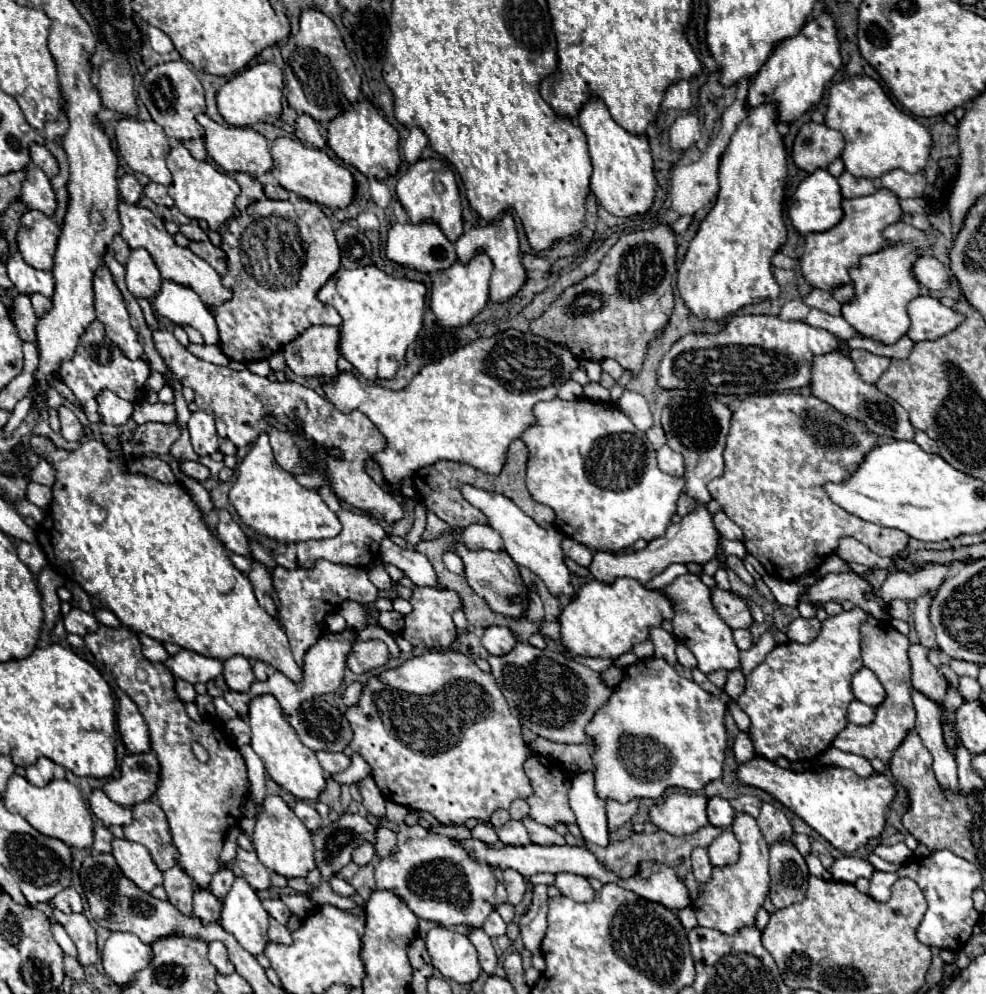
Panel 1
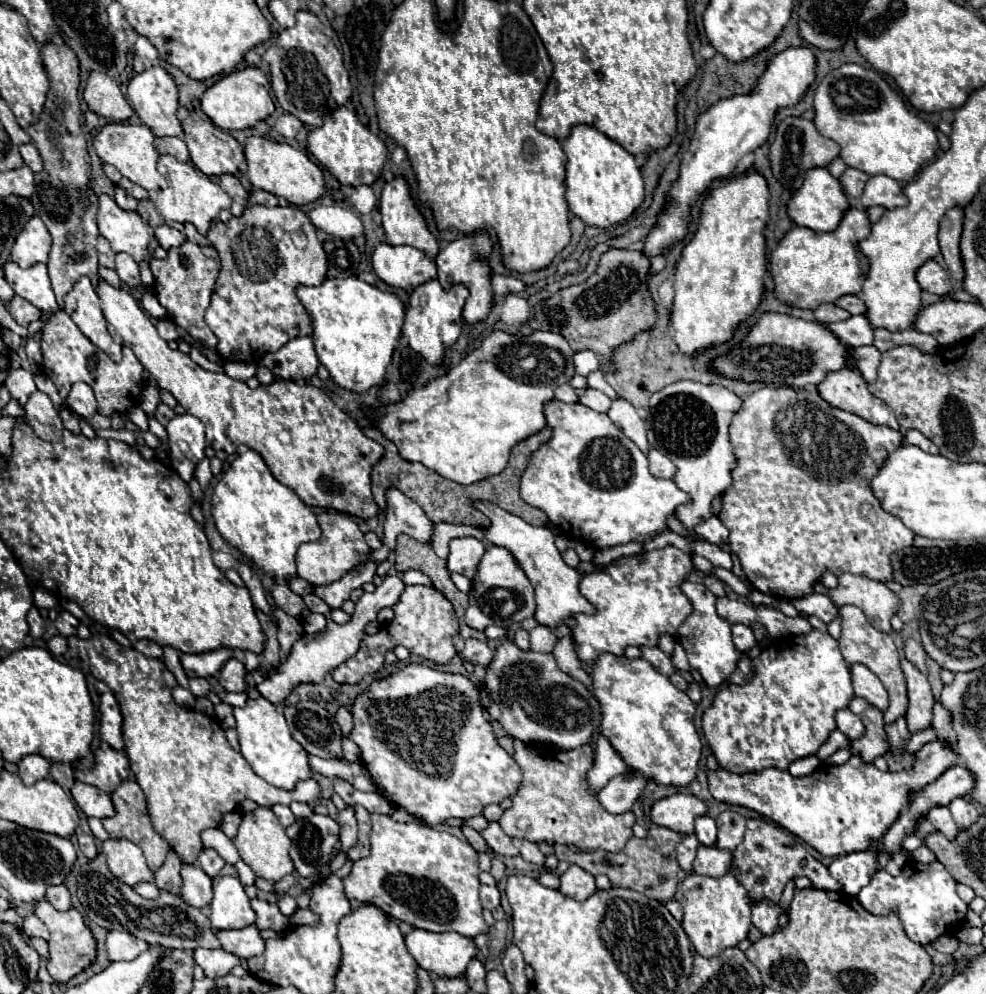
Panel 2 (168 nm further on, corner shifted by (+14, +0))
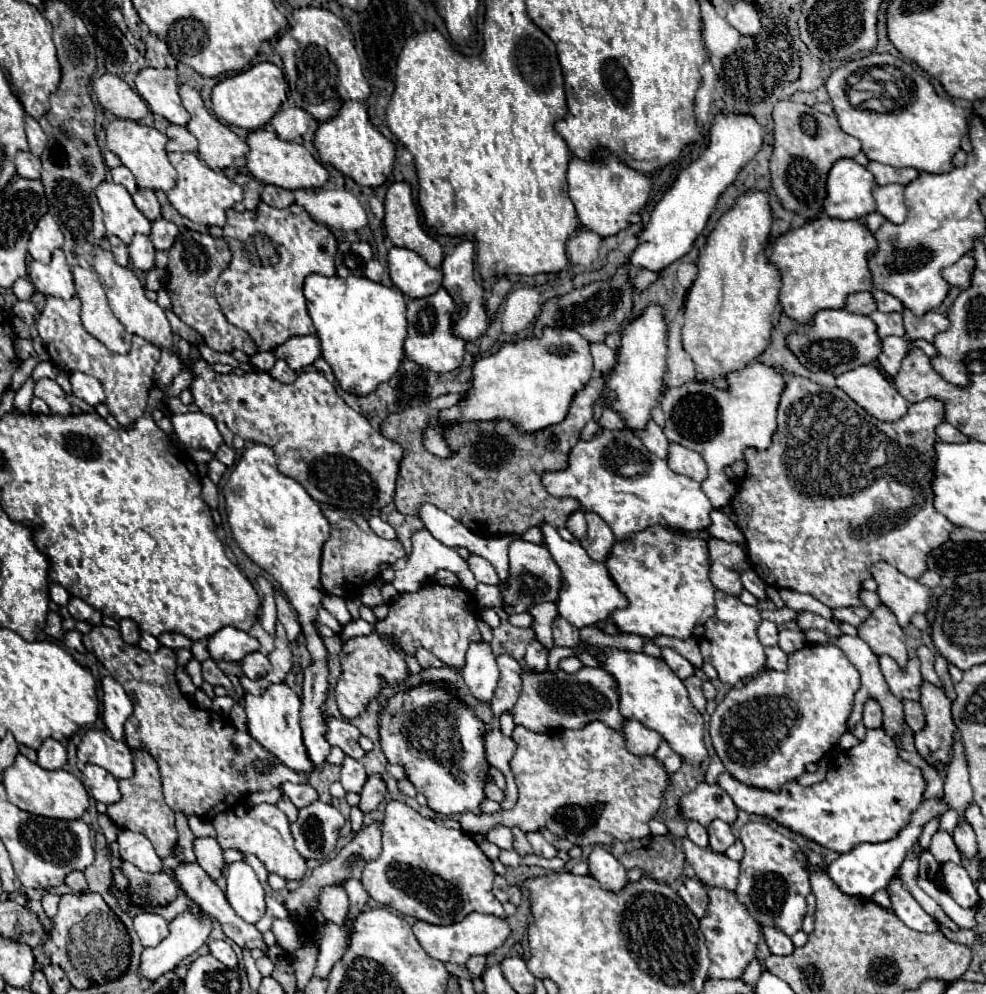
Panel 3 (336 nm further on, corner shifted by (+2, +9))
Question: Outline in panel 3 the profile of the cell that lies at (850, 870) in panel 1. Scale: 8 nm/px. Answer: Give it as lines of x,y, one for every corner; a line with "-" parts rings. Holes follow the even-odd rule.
925,799
919,809
913,813
913,819
909,821
909,825
905,829
901,829
901,833
885,843
861,843
857,845
853,851
841,855
837,861
833,861
827,871
831,875
831,879
835,881
837,889
845,895
853,895
853,897
865,897
869,899
875,891
887,887
889,879
893,879
893,875
897,873
901,861
907,857
907,853
911,851
911,847
917,843
921,829
927,821
931,821
933,817
945,813
949,807
945,805
945,801
937,801
937,799

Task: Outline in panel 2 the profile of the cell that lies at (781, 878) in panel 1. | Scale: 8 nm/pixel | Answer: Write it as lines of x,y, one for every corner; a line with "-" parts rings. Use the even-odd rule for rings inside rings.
753,900
751,904
751,922
759,928
761,934
771,934
777,928
777,920
781,916
781,902
773,904
773,900

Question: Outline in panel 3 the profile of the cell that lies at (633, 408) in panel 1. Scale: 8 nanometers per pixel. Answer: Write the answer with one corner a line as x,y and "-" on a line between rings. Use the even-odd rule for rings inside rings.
649,421
649,425
643,429
643,431
637,431
639,433
639,439
645,443
645,447
661,457
661,459
667,459
667,447
669,447
669,441
663,433
663,429
655,423
655,421

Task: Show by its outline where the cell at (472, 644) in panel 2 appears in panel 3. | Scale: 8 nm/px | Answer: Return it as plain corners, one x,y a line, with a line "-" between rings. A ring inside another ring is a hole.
479,641
469,647
467,665
463,667
461,673
473,699
481,703
491,703
493,691
497,689
497,681
499,681
499,671
489,643

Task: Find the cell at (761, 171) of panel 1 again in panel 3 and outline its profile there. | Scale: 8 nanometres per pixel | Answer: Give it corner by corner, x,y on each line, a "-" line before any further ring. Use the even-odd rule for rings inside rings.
751,191
737,199
735,207
727,211
717,227
707,237
707,245
699,255
699,275
693,281
685,307
685,323
681,329
683,349
691,355
695,363
695,381
709,383
721,391
727,389
727,375
745,369
749,363
757,361
765,347
769,345
773,329
773,313
779,305
781,275
775,265
767,261
765,249
771,231
771,207
763,191

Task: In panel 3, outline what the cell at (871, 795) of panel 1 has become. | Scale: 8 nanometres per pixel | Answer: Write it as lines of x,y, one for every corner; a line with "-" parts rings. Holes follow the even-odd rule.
881,727
867,729
863,741
849,751
841,751
833,765
829,765
825,779
813,787
799,787
793,781
783,785
779,793
771,793
747,787
729,773
721,773
717,783
731,795
739,809
771,817
789,831
837,853
849,853
859,843
895,839
921,805
925,791
921,771
897,755
895,741

